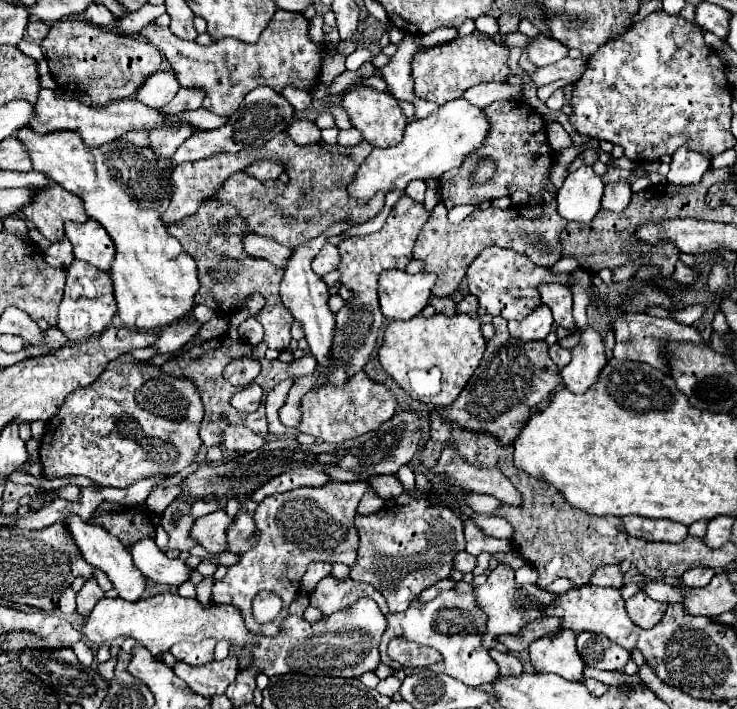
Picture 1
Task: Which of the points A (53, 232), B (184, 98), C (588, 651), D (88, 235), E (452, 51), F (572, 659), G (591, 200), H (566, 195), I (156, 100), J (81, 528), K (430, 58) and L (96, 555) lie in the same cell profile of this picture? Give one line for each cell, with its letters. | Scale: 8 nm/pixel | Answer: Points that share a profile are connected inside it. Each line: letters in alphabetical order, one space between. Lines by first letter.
A
B
C
D
E K
F
G H
I
J L

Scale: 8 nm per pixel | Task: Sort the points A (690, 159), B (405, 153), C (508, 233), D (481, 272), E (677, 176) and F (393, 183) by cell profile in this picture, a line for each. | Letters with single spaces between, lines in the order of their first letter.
A E
B F
C
D

